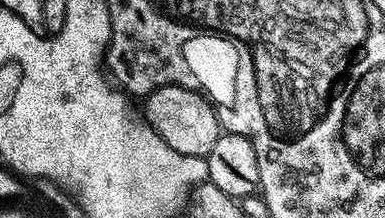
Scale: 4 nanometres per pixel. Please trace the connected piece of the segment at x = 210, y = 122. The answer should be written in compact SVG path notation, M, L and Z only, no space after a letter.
M184 84L161 86L151 91L144 102L143 117L149 127L167 144L171 144L175 152L183 152L183 156L206 159L223 133L213 103L204 93Z

